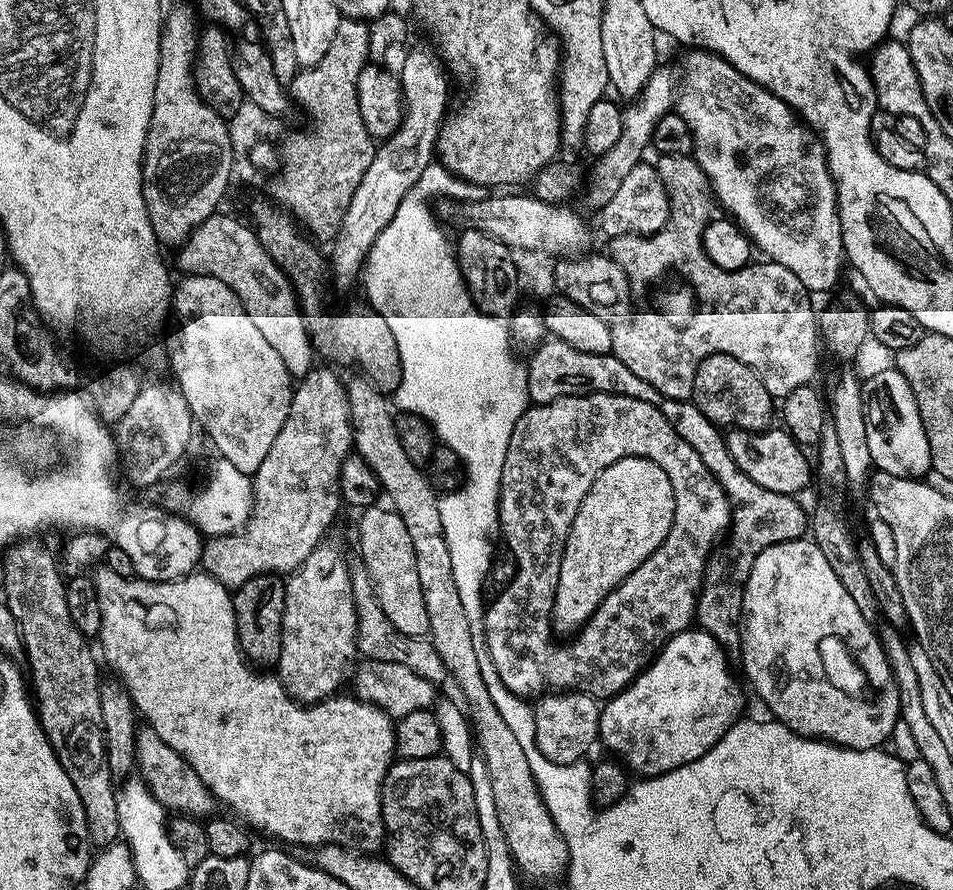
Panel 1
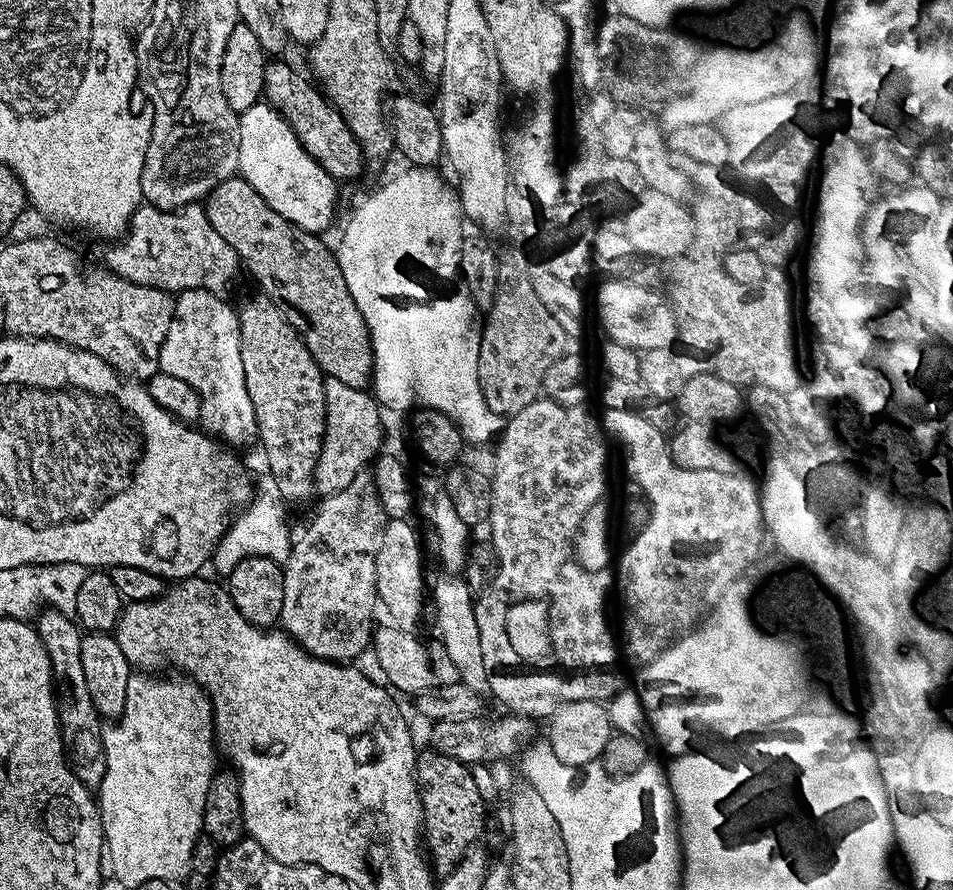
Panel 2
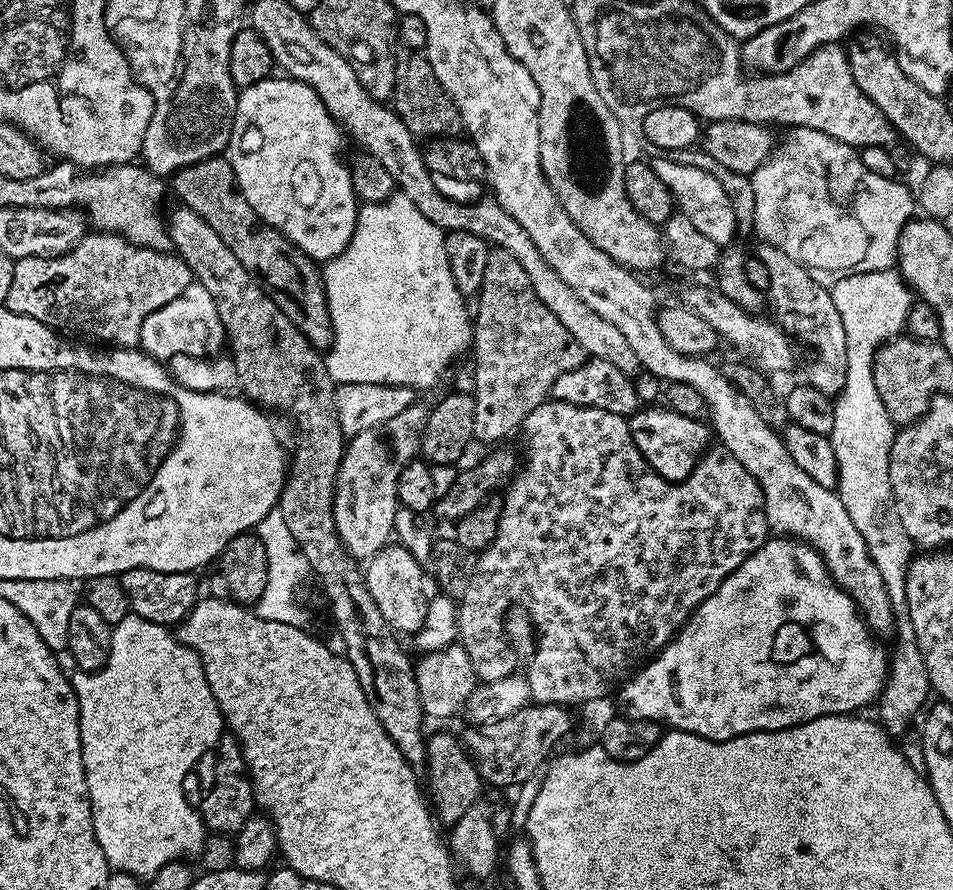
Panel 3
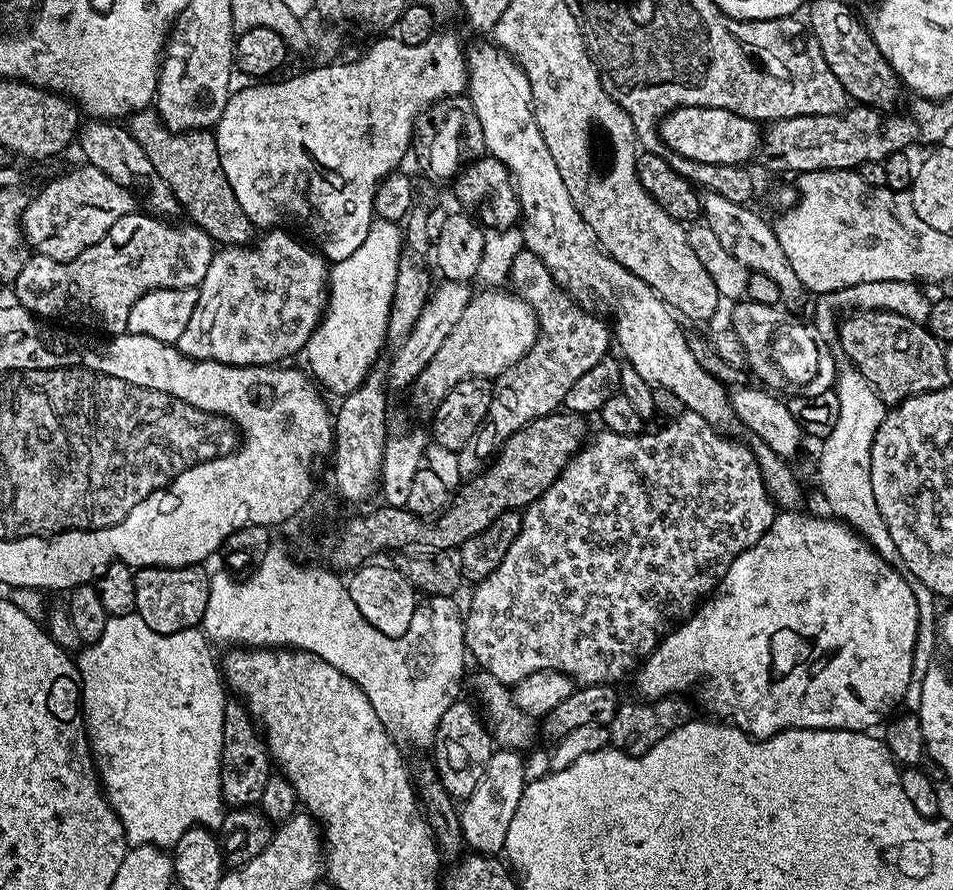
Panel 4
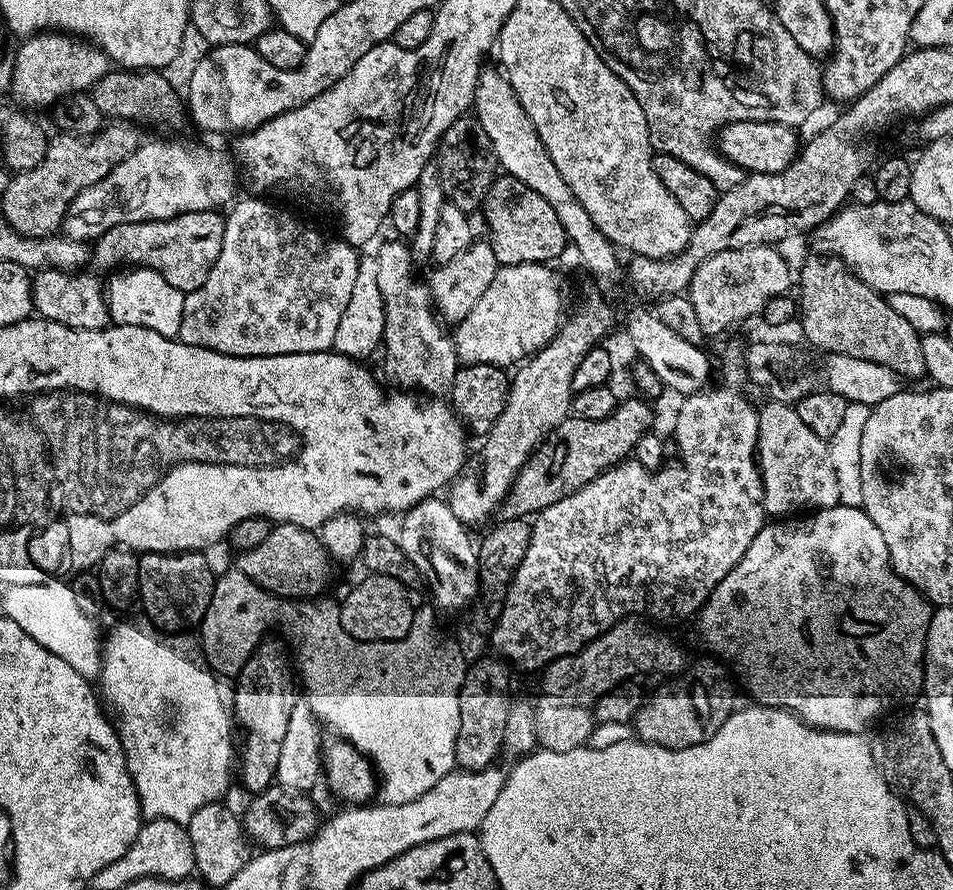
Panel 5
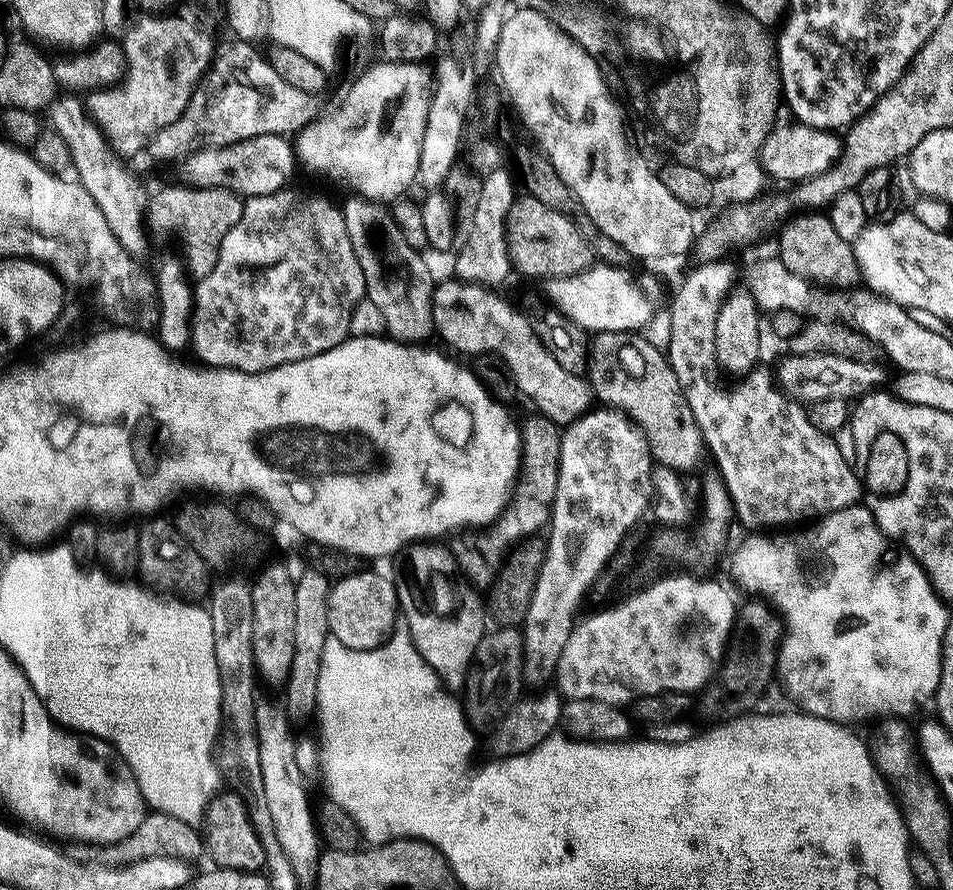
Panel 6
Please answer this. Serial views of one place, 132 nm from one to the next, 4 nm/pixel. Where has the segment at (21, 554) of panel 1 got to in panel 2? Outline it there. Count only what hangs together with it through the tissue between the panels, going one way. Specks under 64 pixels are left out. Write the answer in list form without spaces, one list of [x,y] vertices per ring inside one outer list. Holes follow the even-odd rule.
[[[48,610],[39,615],[36,633],[50,660],[54,688],[56,691],[57,720],[60,721],[60,738],[65,756],[72,772],[89,790],[99,789],[105,776],[107,756],[104,752],[102,720],[95,710],[86,687],[80,654],[81,629],[63,612]]]

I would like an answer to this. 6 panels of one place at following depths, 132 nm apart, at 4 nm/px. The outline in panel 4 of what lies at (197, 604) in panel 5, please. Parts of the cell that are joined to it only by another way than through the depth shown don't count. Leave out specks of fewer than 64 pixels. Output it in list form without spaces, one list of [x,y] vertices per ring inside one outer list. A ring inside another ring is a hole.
[[[200,566],[135,569],[135,613],[158,634],[174,634],[201,623],[210,595],[209,573]]]

